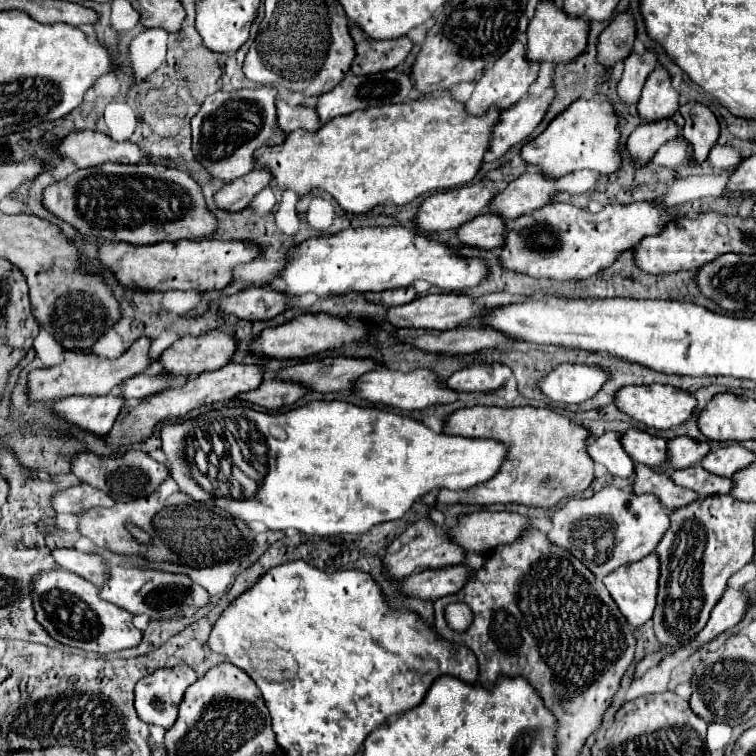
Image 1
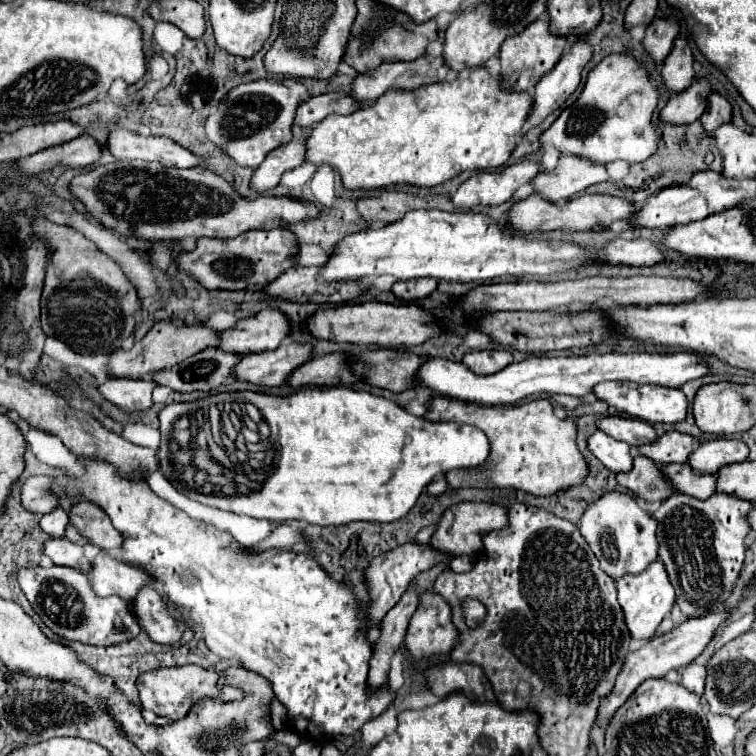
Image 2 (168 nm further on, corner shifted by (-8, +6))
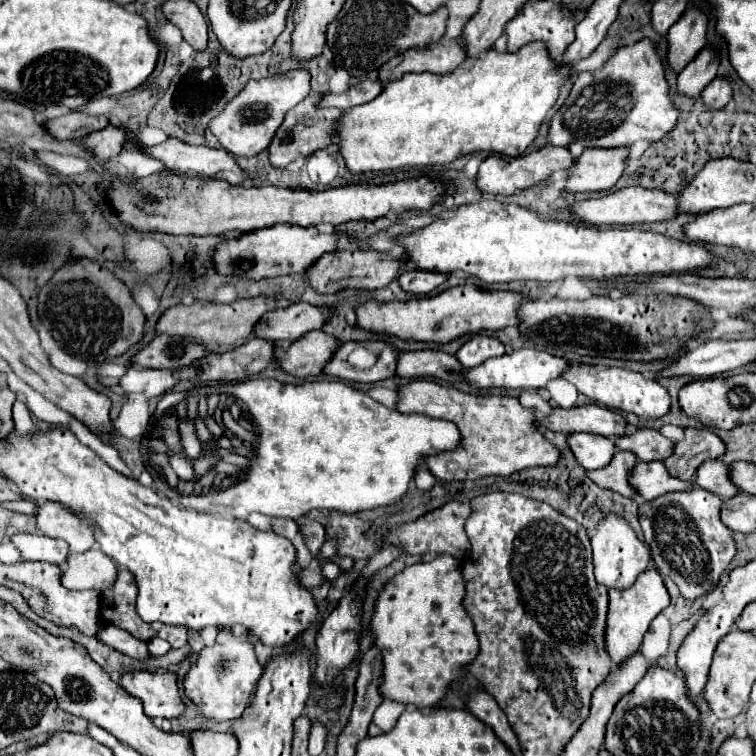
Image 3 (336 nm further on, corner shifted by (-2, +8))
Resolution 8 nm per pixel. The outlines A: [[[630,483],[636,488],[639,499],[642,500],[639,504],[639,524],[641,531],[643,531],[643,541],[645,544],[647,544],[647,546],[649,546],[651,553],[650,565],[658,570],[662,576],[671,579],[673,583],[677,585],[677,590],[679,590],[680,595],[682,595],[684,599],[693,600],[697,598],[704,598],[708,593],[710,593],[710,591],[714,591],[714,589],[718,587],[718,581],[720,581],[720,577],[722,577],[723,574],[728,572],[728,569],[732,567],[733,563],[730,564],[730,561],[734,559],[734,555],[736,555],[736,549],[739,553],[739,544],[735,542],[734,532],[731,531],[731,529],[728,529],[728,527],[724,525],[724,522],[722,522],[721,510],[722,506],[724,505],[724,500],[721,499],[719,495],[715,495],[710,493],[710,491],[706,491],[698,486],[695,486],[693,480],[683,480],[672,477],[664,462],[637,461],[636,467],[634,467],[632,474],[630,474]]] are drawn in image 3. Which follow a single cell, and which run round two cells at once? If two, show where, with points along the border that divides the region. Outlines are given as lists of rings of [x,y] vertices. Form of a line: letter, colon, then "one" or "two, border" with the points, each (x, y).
A: two, border (694, 485), (688, 491), (665, 492), (650, 500), (642, 501)

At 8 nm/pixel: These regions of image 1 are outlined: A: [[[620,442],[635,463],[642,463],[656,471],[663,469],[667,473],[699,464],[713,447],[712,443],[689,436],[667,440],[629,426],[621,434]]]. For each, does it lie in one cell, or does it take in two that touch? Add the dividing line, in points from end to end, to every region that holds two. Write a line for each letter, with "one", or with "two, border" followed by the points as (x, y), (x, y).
A: two, border (668, 440), (668, 459), (663, 465), (663, 469)

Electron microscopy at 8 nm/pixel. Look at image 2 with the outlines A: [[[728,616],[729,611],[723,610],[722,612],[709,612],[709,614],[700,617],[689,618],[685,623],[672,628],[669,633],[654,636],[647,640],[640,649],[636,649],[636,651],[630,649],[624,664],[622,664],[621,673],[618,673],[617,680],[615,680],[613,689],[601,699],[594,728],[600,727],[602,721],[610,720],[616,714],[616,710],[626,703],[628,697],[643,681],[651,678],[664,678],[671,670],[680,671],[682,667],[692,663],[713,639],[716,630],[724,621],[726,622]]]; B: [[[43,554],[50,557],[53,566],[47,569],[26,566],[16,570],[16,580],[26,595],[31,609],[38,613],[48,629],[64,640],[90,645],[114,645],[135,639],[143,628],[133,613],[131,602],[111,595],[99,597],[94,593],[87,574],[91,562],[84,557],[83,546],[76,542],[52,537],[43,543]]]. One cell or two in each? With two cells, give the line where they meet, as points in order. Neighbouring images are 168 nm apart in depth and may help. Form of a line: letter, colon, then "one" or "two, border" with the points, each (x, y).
A: one
B: two, border (53, 565), (69, 566), (86, 574)

